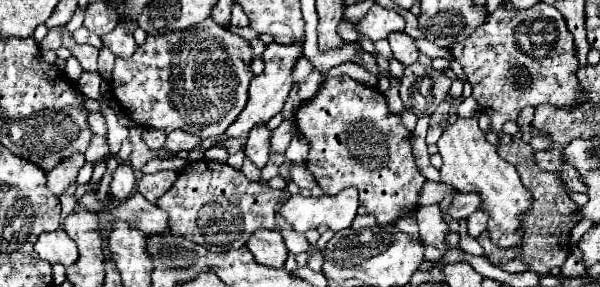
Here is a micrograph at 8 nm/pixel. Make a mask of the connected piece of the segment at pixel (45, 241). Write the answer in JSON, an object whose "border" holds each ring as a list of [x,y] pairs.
{"border":[[[64,229],[42,233],[34,245],[34,251],[40,259],[46,259],[52,265],[60,263],[64,267],[70,267],[78,259],[78,249]]]}

